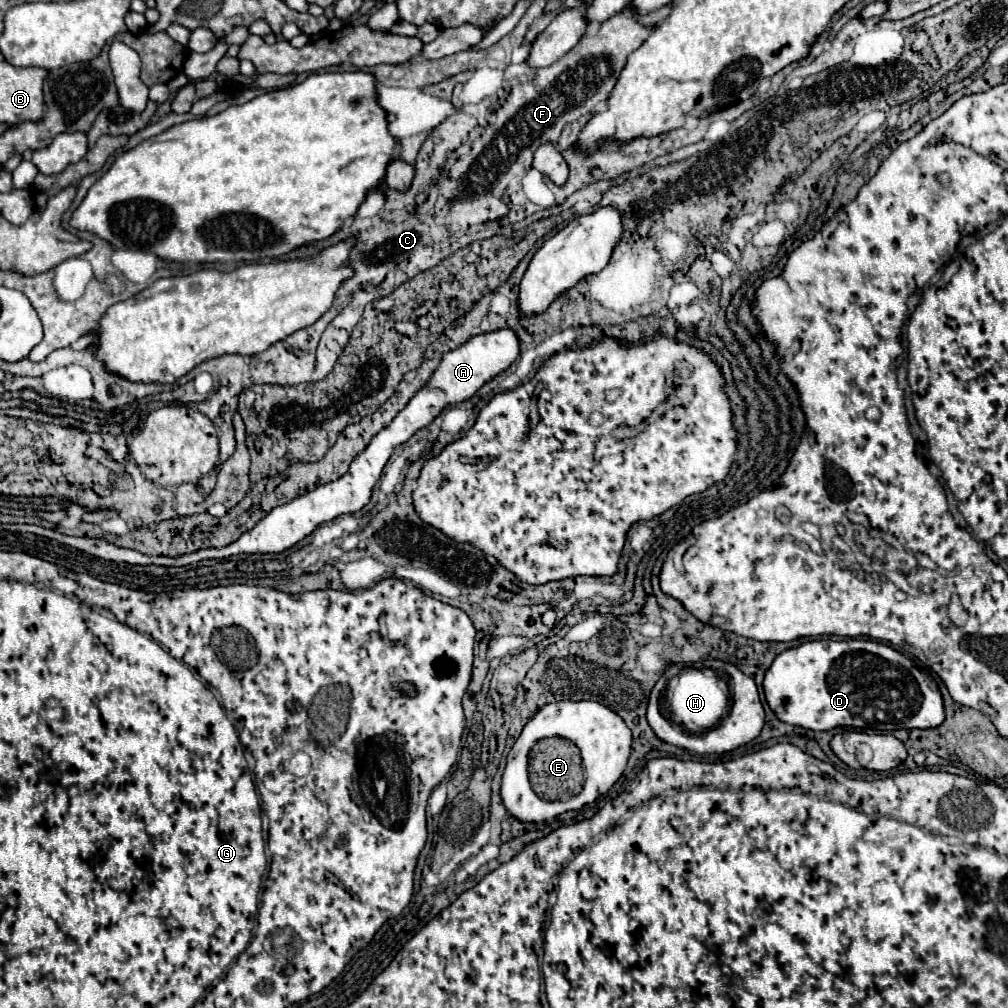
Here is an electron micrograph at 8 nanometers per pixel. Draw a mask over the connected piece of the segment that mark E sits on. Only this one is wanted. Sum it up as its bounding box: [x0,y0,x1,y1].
[500,700,632,822]

